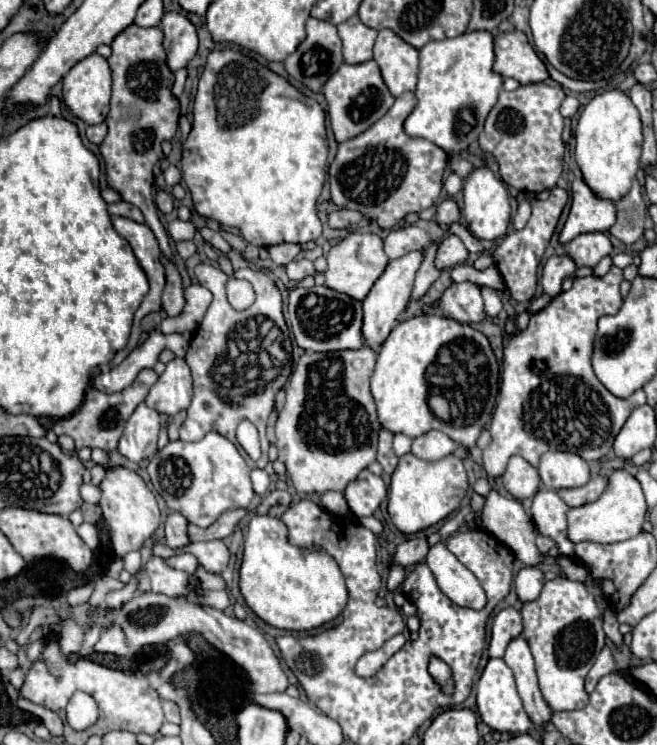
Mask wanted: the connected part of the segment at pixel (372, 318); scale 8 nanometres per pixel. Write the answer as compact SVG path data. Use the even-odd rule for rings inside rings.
M410 251L398 259L392 259L386 265L386 271L376 279L374 287L370 289L368 297L364 299L364 339L372 349L378 349L384 339L388 337L388 333L392 331L392 327L396 325L398 317L404 313L408 301L410 301L410 291L412 291L412 283L416 277L418 267L422 265L422 251Z

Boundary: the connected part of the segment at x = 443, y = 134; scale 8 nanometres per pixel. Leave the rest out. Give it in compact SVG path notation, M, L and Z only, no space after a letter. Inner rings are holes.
M468 31L452 39L430 41L420 49L420 73L416 97L418 105L404 121L410 137L422 137L446 153L464 151L478 139L486 115L494 107L502 89L502 75L494 69L494 35L490 31Z

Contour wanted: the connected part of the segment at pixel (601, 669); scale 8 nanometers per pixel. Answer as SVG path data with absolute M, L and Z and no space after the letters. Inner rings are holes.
M604 647L602 653L600 653L600 657L598 657L598 661L596 661L594 667L590 669L590 673L586 675L586 691L592 693L594 687L596 687L596 683L598 683L602 677L606 677L606 675L610 675L610 673L614 673L614 671L616 671L616 665L614 665L614 659L612 659L612 653L610 653L608 647Z

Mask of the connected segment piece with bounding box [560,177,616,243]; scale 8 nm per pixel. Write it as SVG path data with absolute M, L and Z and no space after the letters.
M576 177L572 181L572 209L564 229L560 231L560 241L568 243L580 233L608 231L616 219L616 205L610 199L598 199L584 179Z

